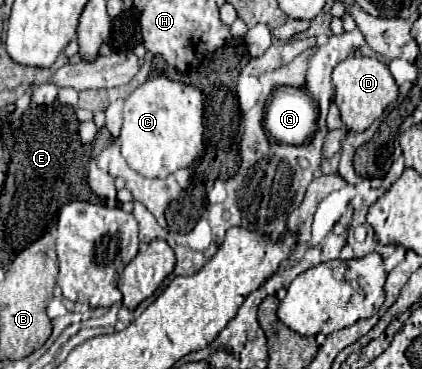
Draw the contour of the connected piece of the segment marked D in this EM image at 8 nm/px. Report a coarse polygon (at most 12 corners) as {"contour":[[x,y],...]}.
{"contour":[[350,56],[332,72],[342,122],[366,130],[398,98],[388,66]]}

